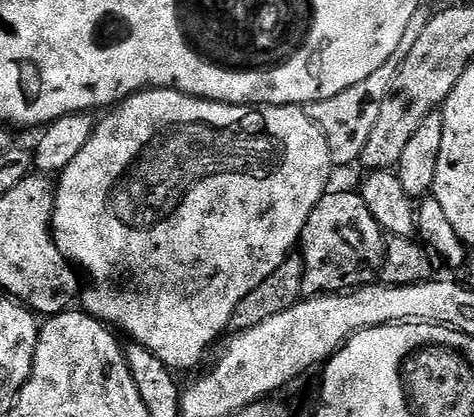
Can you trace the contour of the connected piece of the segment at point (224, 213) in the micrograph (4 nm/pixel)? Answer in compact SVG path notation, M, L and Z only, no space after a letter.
M150 88L132 94L105 116L105 119L101 118L96 123L83 152L59 174L55 186L57 199L53 213L53 239L68 262L82 271L85 269L93 277L93 287L83 294L85 313L116 328L122 335L125 333L136 345L155 352L155 356L159 356L159 360L163 360L170 370L189 370L199 365L209 345L225 329L230 329L235 308L239 308L239 300L243 300L247 292L255 292L255 288L259 288L259 284L263 284L263 280L267 280L267 276L271 276L271 272L275 272L275 268L279 268L279 264L283 264L283 260L294 253L315 204L319 204L321 197L330 189L329 177L335 172L331 148L327 136L300 106L263 106L260 109L229 106L226 102L192 98L182 90Z

